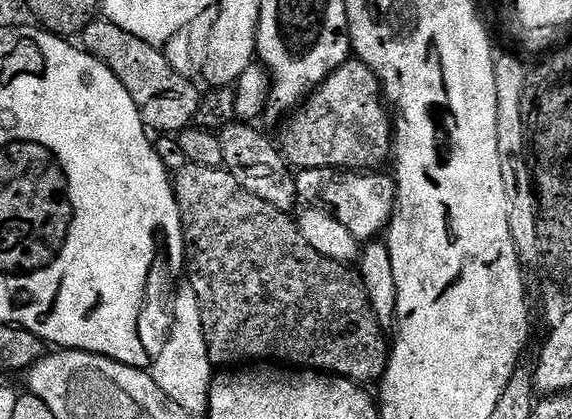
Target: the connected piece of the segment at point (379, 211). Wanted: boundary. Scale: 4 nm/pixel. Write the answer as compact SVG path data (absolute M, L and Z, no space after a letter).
M300 169L294 174L296 183L296 195L300 202L306 203L311 207L318 207L325 209L327 212L333 215L333 219L337 219L337 223L341 223L341 227L346 227L349 230L349 235L353 235L355 240L360 243L366 243L374 241L386 230L387 226L391 223L391 217L395 213L395 178L394 176L388 175L387 177L383 171L336 171L333 169Z

